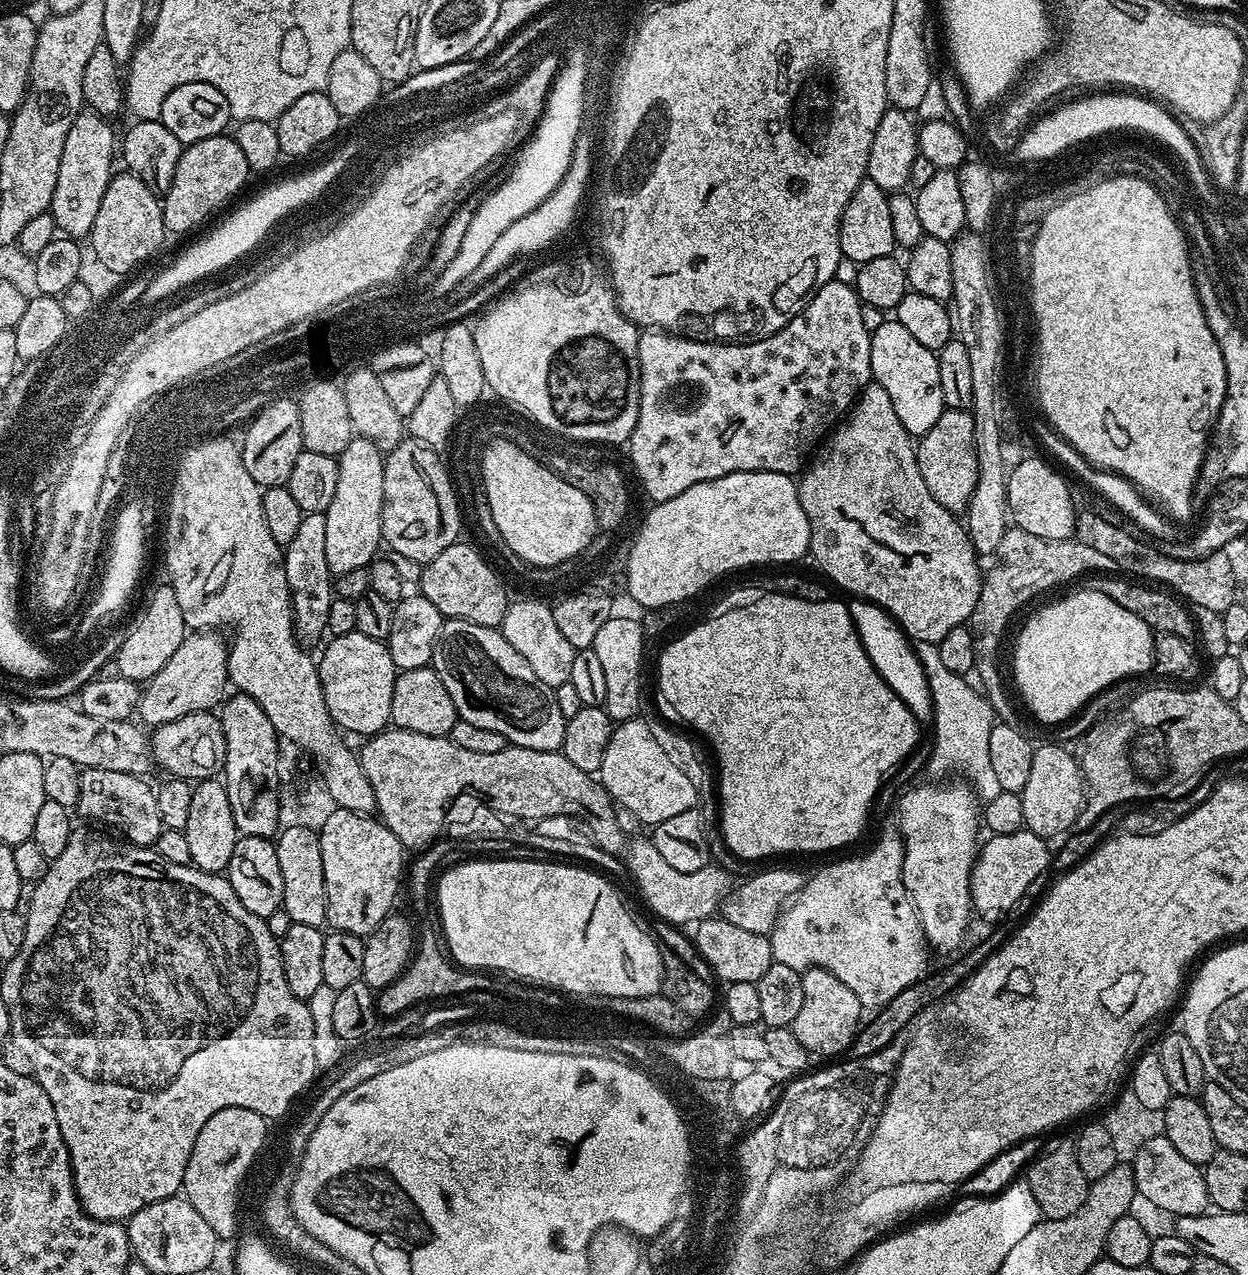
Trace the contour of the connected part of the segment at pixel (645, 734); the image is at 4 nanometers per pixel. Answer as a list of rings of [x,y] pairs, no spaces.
[[[644,718],[621,720],[613,727],[606,754],[602,757],[598,780],[613,801],[619,807],[631,810],[644,826],[666,822],[666,818],[673,814],[682,814],[682,810],[697,807],[694,786],[658,746],[651,723],[644,721]]]

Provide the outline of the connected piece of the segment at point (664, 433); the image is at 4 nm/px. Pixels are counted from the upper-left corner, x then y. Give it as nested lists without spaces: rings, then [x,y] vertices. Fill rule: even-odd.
[[[833,278],[828,284],[819,285],[811,293],[808,305],[795,317],[789,319],[782,330],[772,336],[753,339],[751,342],[713,342],[710,340],[690,340],[663,330],[644,330],[638,342],[638,362],[640,363],[640,413],[631,438],[626,442],[628,456],[632,459],[632,468],[649,496],[649,501],[659,502],[678,498],[682,490],[690,490],[698,482],[710,482],[735,472],[777,472],[795,477],[805,467],[809,459],[808,451],[819,445],[829,435],[830,429],[847,413],[856,402],[861,390],[872,380],[870,366],[869,325],[864,325],[865,309],[860,303],[855,287],[851,283],[843,284],[840,278]]]

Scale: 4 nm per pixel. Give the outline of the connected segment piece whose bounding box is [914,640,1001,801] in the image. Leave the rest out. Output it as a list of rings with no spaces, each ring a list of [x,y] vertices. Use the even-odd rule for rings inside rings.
[[[915,641],[914,647],[924,667],[932,695],[932,714],[936,733],[932,736],[932,757],[928,760],[929,777],[948,778],[951,772],[961,772],[981,801],[998,798],[1001,792],[998,778],[990,766],[990,730],[997,717],[980,690],[971,688],[961,673],[947,669],[938,654],[938,644]]]

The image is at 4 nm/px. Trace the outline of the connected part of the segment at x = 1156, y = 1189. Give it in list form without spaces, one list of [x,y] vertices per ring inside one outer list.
[[[1164,1135],[1151,1138],[1136,1152],[1130,1163],[1137,1193],[1150,1198],[1157,1206],[1162,1206],[1174,1217],[1201,1216],[1209,1211],[1210,1201],[1206,1194],[1206,1182],[1201,1165],[1182,1158],[1178,1150]]]

